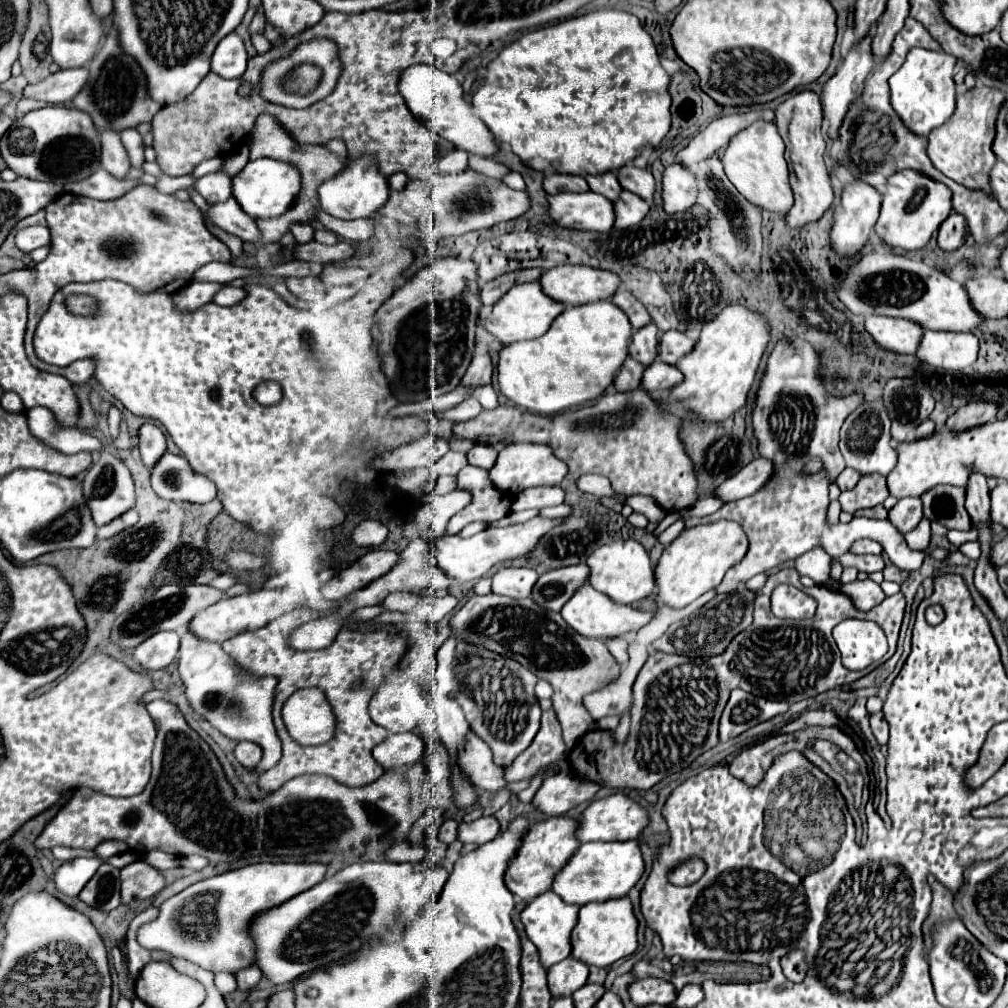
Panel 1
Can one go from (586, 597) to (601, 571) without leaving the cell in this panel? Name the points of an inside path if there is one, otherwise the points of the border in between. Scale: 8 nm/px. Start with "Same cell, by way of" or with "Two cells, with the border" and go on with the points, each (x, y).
Two cells, with the border (587, 584), (590, 584), (594, 589), (597, 589), (599, 592), (605, 593), (608, 597), (610, 597), (612, 601), (614, 601), (614, 603), (630, 605)

